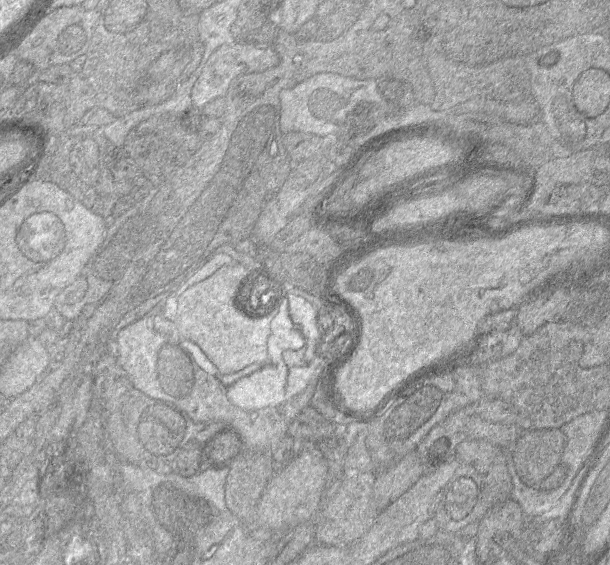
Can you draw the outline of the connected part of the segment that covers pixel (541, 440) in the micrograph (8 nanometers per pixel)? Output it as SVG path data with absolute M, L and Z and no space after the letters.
M560 429L522 431L512 448L512 462L523 483L531 488L540 488L541 483L561 463L567 438Z

